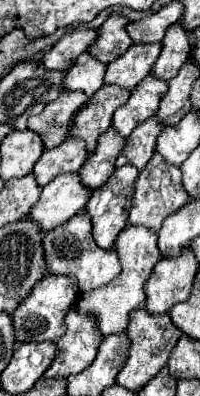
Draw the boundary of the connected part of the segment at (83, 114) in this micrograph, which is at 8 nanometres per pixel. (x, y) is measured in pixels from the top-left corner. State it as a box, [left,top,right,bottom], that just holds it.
[69,85,129,153]

